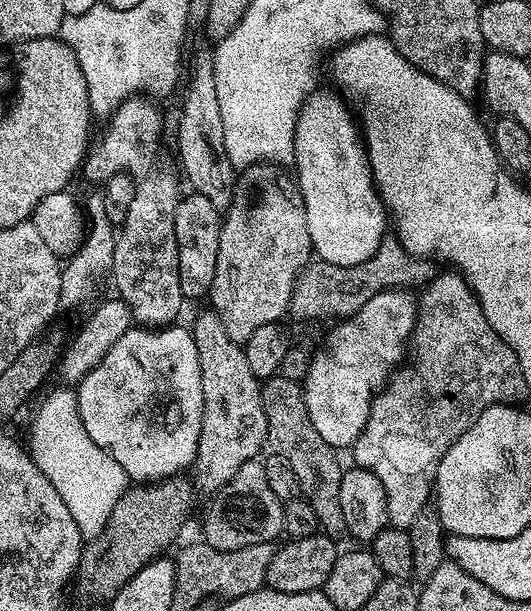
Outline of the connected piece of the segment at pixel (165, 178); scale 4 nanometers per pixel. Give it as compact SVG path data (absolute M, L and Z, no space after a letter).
M145 95L132 96L127 98L104 122L105 130L101 134L96 134L95 140L88 146L85 158L83 160L83 173L89 181L98 181L104 183L109 177L117 174L128 174L132 177L134 183L133 202L129 208L125 222L119 226L117 233L117 250L113 256L113 268L111 270L111 281L113 277L113 285L118 289L120 300L126 301L129 304L129 311L133 316L134 322L141 327L168 327L178 320L177 316L181 313L181 304L183 298L181 288L179 287L179 247L175 243L175 207L181 198L181 190L179 191L179 183L175 174L169 170L169 165L165 162L165 157L161 154L161 113L157 110L158 102L150 99Z

